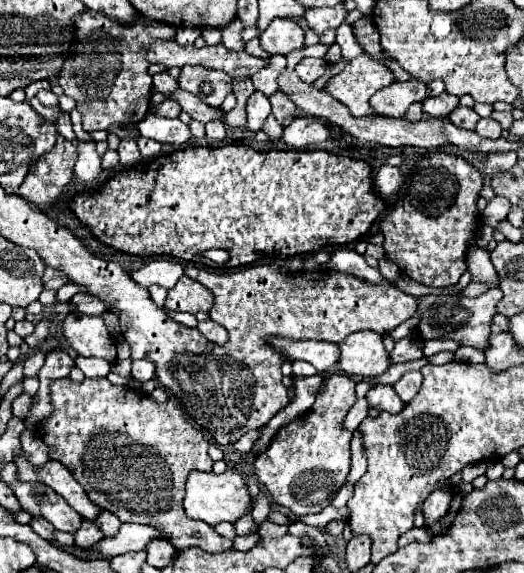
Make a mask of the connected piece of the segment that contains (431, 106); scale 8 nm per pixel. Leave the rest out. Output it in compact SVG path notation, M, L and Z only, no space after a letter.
M442 93L438 97L424 101L424 113L430 117L448 117L452 113L452 109L458 107L458 101L460 101L460 97L450 95L450 93Z

